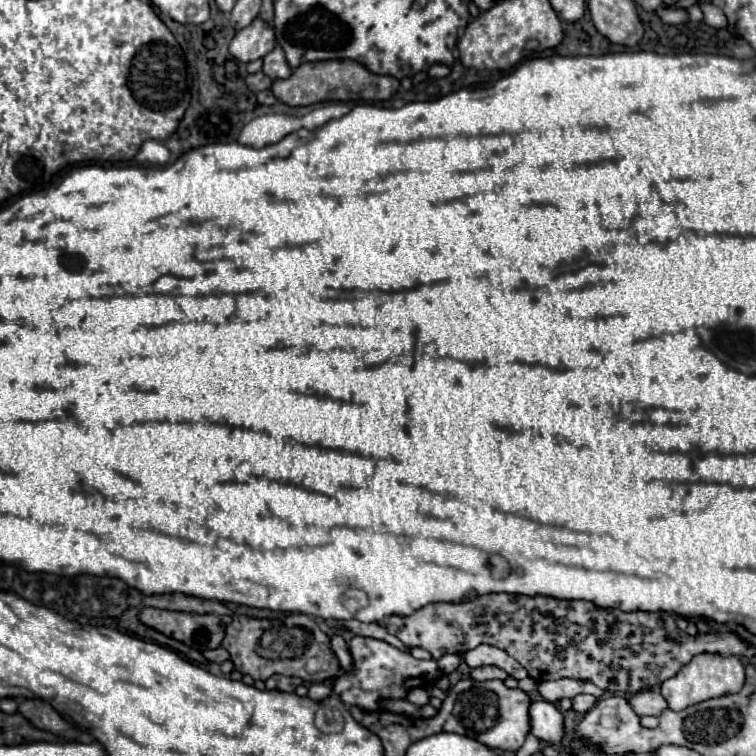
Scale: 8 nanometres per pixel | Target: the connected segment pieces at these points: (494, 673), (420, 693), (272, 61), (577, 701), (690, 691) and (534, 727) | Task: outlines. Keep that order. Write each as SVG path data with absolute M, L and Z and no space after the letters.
M479 666L479 668L473 668L469 676L471 676L473 680L479 680L479 682L483 682L483 680L493 680L493 678L499 678L499 680L505 680L505 678L507 678L505 670L501 670L501 668L497 668L497 666Z
M413 688L413 690L409 690L407 700L417 706L425 706L429 702L429 692L425 688Z
M275 46L269 54L265 54L265 58L263 58L263 74L267 74L271 80L291 76L291 68L285 62L285 54L283 54L283 50L279 46Z
M577 694L577 696L573 698L573 710L585 714L587 710L591 710L591 708L595 706L595 702L597 702L597 698L591 696L591 694Z
M697 654L689 664L685 664L679 674L661 684L661 694L667 700L671 710L685 710L697 702L735 694L743 688L745 670L737 656L719 656L719 654Z
M533 702L531 710L531 732L539 738L545 740L553 746L563 748L563 734L565 734L565 726L563 726L563 712L557 704L553 702Z

